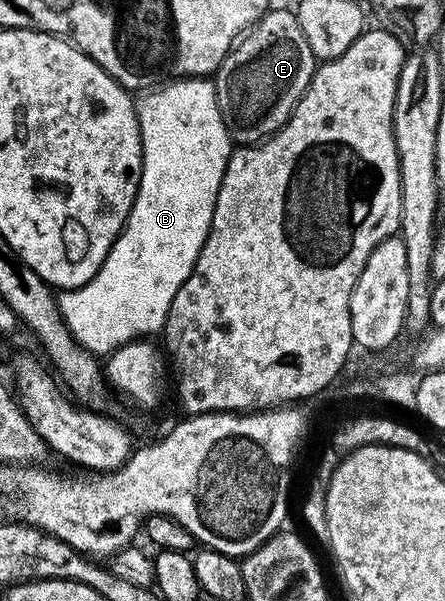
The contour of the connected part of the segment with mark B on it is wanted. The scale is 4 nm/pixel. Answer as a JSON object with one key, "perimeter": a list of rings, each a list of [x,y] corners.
{"perimeter":[[[179,77],[171,82],[175,83],[169,84],[170,82],[168,82],[150,93],[144,94],[140,98],[144,99],[138,100],[137,103],[139,132],[143,142],[143,168],[141,169],[141,181],[137,189],[137,197],[133,201],[127,223],[123,226],[123,232],[111,244],[111,249],[108,251],[105,261],[100,265],[96,275],[78,289],[64,290],[57,299],[59,311],[63,314],[63,323],[68,331],[71,332],[72,339],[96,357],[107,357],[112,351],[125,346],[131,340],[138,340],[140,337],[154,337],[153,335],[158,336],[162,332],[163,326],[167,323],[169,309],[173,305],[173,297],[177,297],[177,289],[181,289],[181,285],[185,285],[189,273],[193,273],[193,265],[205,245],[208,233],[211,232],[213,209],[217,201],[217,193],[221,189],[221,181],[225,177],[227,162],[233,150],[233,140],[231,134],[227,131],[226,125],[223,124],[223,118],[217,105],[217,97],[215,96],[215,84],[210,78]]]}

